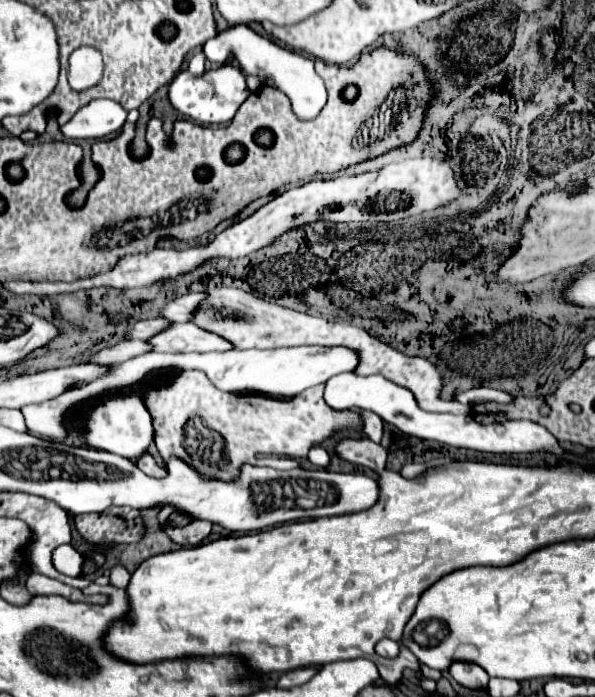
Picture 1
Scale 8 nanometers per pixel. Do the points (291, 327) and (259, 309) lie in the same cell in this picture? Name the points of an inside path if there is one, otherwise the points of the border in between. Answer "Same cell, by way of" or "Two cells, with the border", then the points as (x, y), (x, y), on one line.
Same cell, by way of (274, 323)

